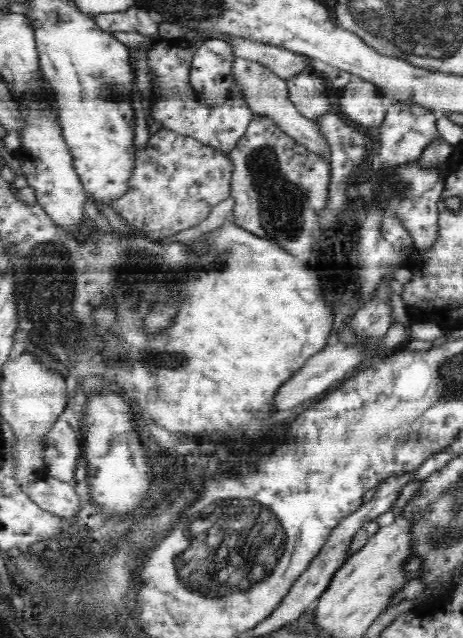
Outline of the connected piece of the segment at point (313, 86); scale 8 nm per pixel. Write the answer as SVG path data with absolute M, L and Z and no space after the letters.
M296 74L285 81L290 100L306 118L314 121L332 112L332 102L326 95L326 86L319 74Z

